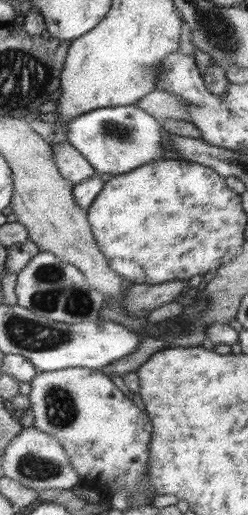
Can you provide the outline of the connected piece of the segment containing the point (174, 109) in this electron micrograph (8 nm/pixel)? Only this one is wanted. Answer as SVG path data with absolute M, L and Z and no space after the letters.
M152 89L148 94L142 96L134 105L147 112L159 123L163 124L164 120L182 120L187 122L186 107L188 104L180 100L176 94L168 94L164 90Z

